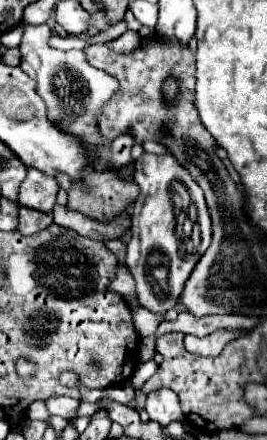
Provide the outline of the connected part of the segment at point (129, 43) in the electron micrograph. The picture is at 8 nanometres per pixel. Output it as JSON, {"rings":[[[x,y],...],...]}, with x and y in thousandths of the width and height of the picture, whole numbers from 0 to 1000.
{"rings":[[[479,68],[446,89],[408,93],[401,102],[408,102],[408,111],[423,111],[438,120],[487,120],[521,107],[524,84],[513,73]]]}

